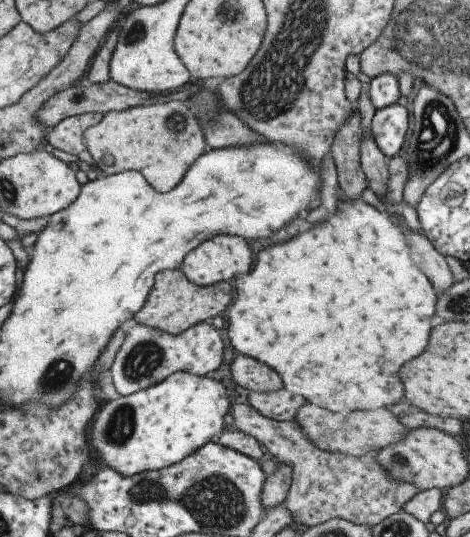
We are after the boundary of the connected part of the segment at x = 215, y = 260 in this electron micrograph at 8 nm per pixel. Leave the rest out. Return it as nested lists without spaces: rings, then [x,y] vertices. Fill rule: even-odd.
[[[214,236],[206,242],[202,242],[200,246],[196,246],[192,252],[188,252],[179,269],[191,283],[205,287],[222,281],[228,282],[230,278],[234,278],[238,274],[246,274],[250,270],[250,266],[252,266],[252,254],[250,254],[250,248],[246,246],[246,242],[242,238]]]

